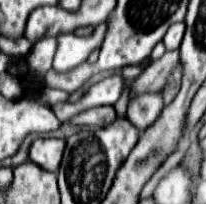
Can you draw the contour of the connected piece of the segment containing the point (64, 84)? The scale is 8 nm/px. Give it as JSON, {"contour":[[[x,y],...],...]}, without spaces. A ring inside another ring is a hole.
{"contour":[[[79,66],[67,74],[55,74],[53,70],[49,70],[45,74],[45,82],[47,86],[51,88],[59,88],[59,90],[65,90],[65,92],[75,92],[79,86],[83,86],[83,82],[93,76],[93,74],[87,74],[87,66]]]}

